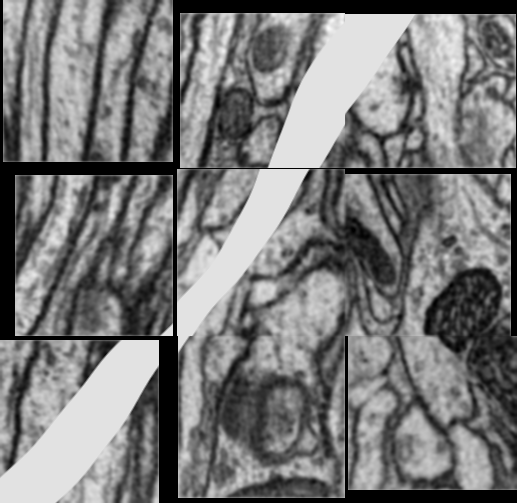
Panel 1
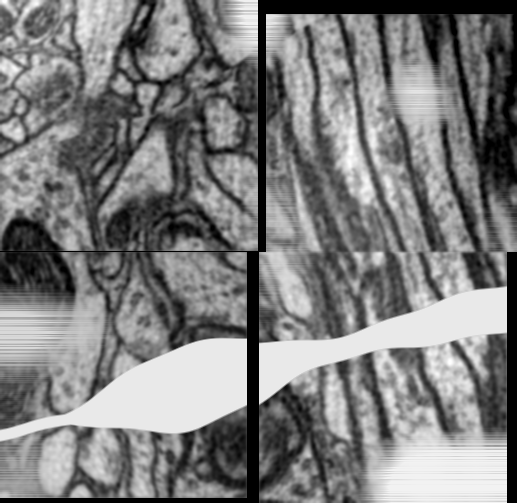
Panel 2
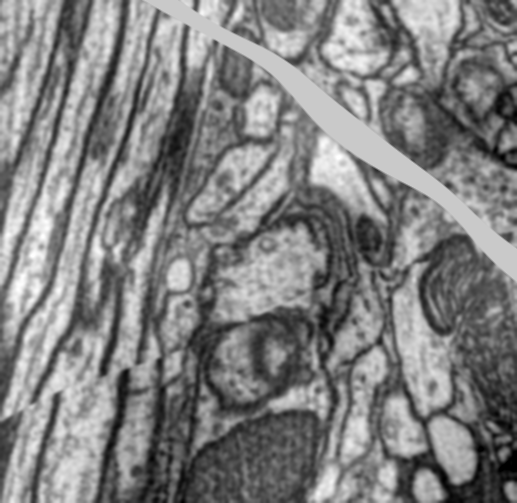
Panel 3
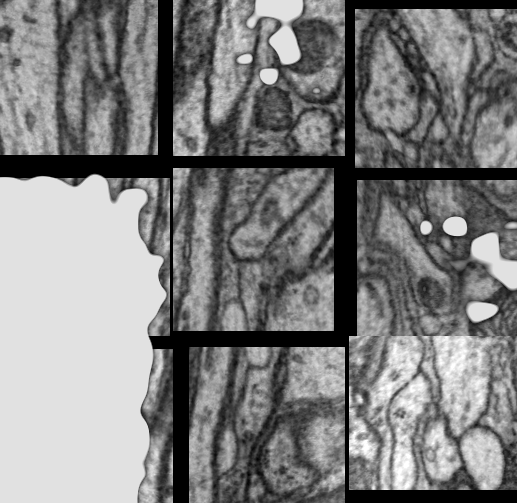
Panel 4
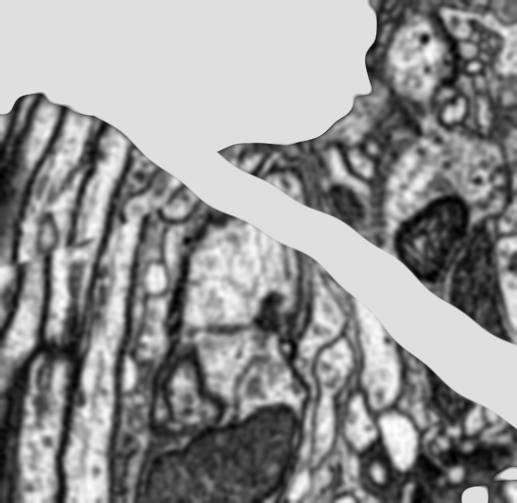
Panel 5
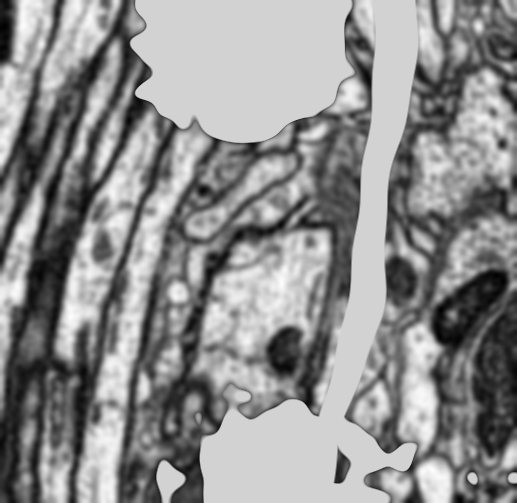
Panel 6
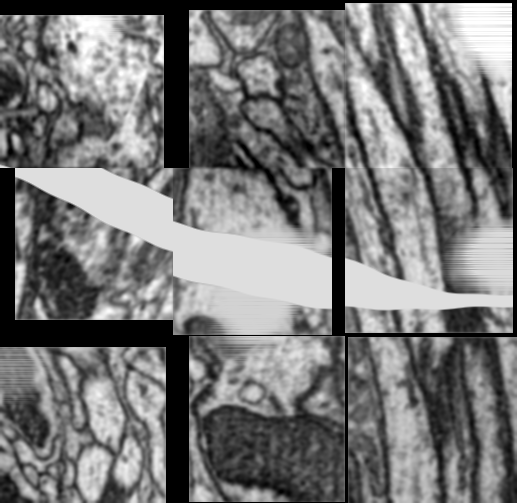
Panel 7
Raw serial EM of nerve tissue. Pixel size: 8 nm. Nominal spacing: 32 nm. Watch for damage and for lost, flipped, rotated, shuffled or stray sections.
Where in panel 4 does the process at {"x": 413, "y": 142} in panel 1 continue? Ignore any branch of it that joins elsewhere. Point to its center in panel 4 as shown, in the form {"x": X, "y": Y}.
{"x": 437, "y": 134}

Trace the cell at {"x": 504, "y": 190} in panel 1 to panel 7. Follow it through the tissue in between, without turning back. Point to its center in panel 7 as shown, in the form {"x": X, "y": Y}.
{"x": 47, "y": 100}

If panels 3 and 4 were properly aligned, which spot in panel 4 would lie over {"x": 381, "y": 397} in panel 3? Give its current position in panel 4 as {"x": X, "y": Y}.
{"x": 421, "y": 425}

